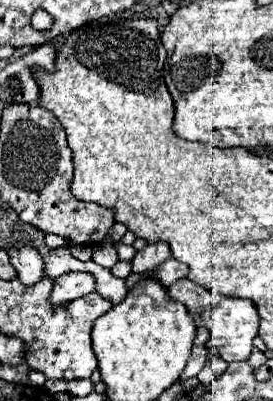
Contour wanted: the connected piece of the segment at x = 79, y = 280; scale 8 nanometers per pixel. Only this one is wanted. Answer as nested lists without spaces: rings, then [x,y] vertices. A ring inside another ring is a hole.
[[[65,273],[55,279],[51,303],[67,303],[95,291],[95,279],[89,273]]]

